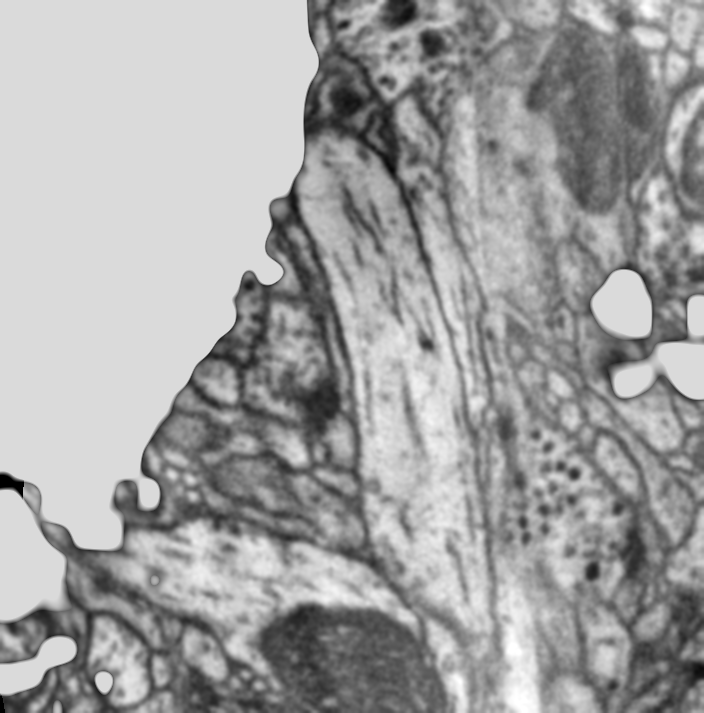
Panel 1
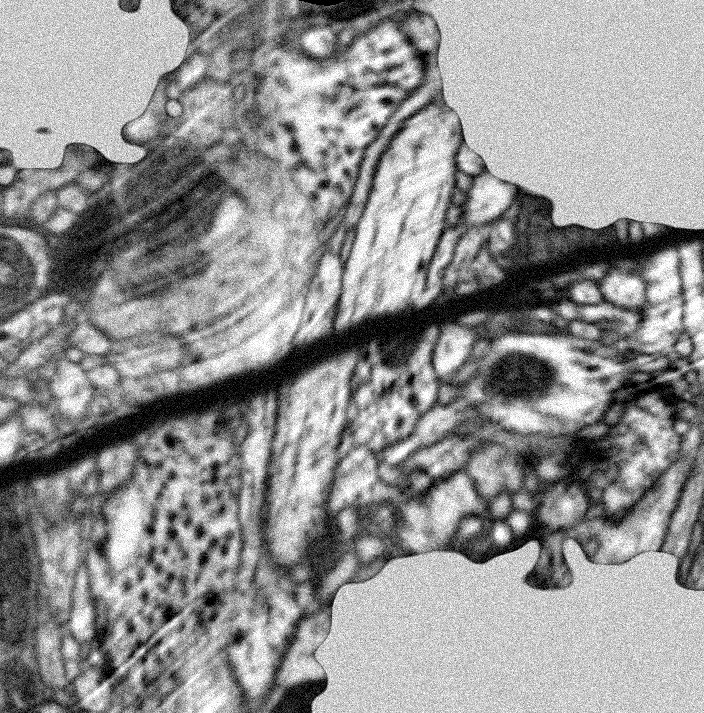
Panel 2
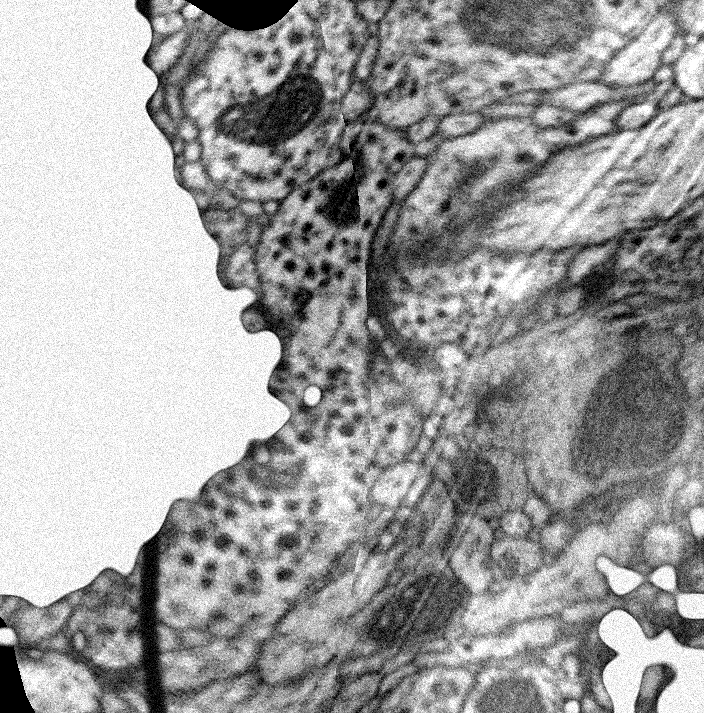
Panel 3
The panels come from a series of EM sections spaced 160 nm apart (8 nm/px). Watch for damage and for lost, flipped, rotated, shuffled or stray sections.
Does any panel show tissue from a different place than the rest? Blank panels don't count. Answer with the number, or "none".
none

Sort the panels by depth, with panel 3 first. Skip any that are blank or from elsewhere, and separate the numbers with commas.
3, 2, 1

